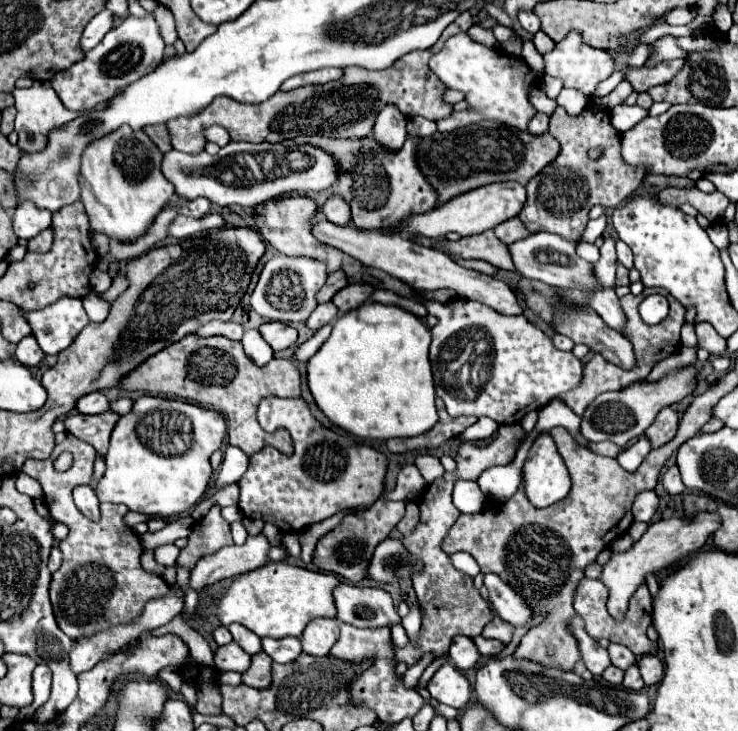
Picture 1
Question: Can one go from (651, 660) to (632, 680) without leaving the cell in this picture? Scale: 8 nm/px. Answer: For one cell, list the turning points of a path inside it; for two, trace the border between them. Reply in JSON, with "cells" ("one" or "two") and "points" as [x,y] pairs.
{"cells":"two","points":[[638,662],[641,677],[645,682],[645,686]]}

